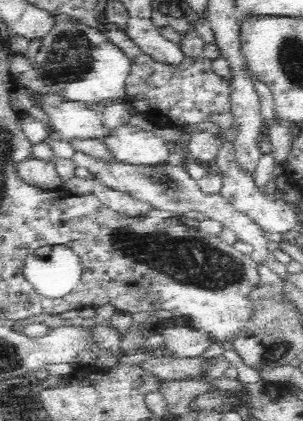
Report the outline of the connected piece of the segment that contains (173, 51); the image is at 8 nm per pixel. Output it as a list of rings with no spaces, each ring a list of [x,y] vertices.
[[[130,17],[127,21],[126,34],[145,54],[160,62],[177,64],[185,57],[183,50],[173,41],[165,39],[153,24],[151,18],[137,19]]]

